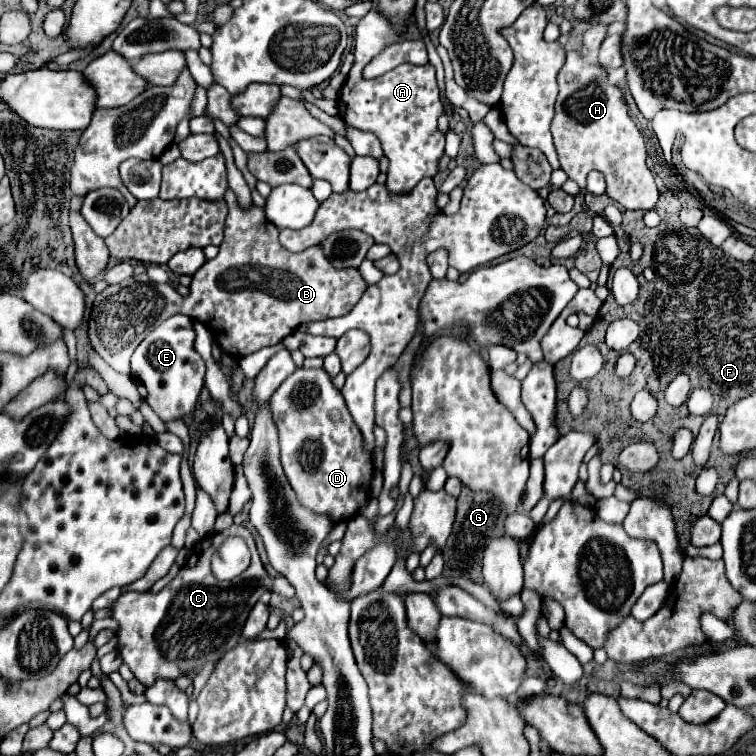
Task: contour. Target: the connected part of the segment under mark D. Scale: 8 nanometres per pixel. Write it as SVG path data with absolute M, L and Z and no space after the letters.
M296 369L270 397L270 413L280 435L280 459L284 473L302 507L330 519L352 519L370 501L370 483L374 477L372 451L364 449L362 433L354 423L342 393L332 385L324 369Z

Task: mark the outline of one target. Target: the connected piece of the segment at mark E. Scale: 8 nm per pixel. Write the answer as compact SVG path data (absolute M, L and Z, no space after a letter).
M172 315L158 325L132 355L132 379L144 401L152 405L162 421L182 419L196 405L204 387L204 361L194 349L194 321L186 315Z

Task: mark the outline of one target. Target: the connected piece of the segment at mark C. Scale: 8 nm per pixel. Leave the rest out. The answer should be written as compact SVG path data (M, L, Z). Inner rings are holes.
M232 525L222 534L215 533L210 539L202 539L180 573L162 591L128 591L118 597L110 615L110 619L118 621L118 653L144 687L154 685L158 679L176 679L178 675L194 677L206 663L220 659L226 651L238 645L250 609L256 605L260 595L270 589L278 589L286 599L294 597L294 587L286 577L272 579L266 573L250 531L242 525ZM228 535L242 537L252 551L250 567L238 577L238 595L236 581L220 583L210 571L210 559Z

